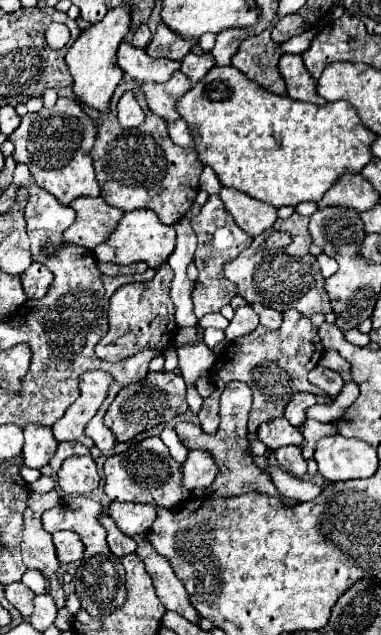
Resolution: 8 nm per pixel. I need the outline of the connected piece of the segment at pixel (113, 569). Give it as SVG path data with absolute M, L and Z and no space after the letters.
M63 496L59 504L43 514L43 528L47 532L57 530L71 530L81 536L85 544L85 558L81 560L77 574L75 574L75 592L81 600L81 606L93 616L99 618L101 614L111 614L121 602L125 602L125 570L117 556L111 554L105 542L105 528L99 524L99 514L103 512L101 504L87 498L87 496Z

